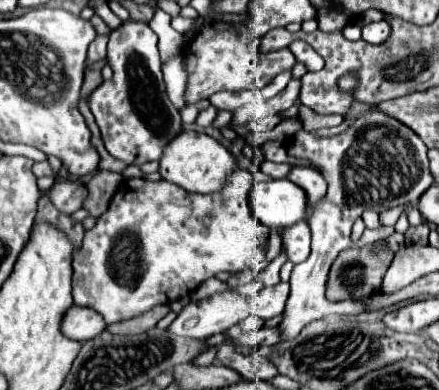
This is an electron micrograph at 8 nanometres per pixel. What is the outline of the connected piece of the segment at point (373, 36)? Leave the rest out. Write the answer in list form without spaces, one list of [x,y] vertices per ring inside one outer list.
[[[388,21],[368,23],[368,25],[362,27],[362,39],[368,41],[368,43],[374,43],[374,45],[386,41],[390,37],[390,33],[392,33],[392,27],[390,27]]]

